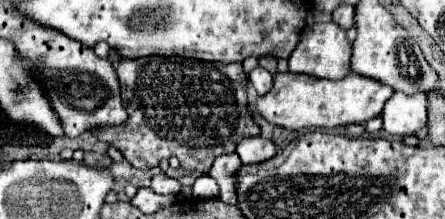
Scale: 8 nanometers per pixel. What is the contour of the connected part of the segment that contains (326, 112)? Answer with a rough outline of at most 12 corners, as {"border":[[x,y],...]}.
{"border":[[287,71],[253,107],[283,129],[379,117],[391,87]]}

